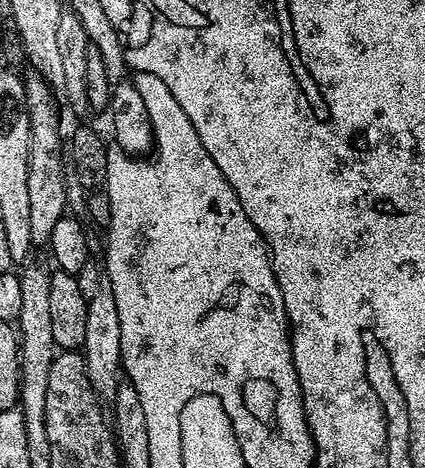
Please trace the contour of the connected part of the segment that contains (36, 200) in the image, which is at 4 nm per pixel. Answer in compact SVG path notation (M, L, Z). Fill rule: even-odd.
M30 72L24 75L25 80L25 103L29 109L29 164L27 170L27 197L31 203L31 240L34 244L48 243L55 224L59 224L61 218L67 214L67 188L68 181L65 176L67 162L61 159L61 126L57 123L57 102L53 99L54 87L50 86L38 73Z

